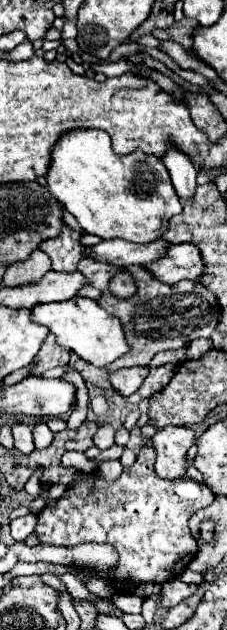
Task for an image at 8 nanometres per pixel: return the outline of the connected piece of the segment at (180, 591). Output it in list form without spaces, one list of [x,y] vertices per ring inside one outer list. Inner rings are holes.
[[[172,579],[172,581],[164,583],[162,593],[160,593],[158,611],[166,611],[166,609],[178,605],[180,601],[188,599],[194,591],[196,591],[196,583],[182,583],[180,579]]]

